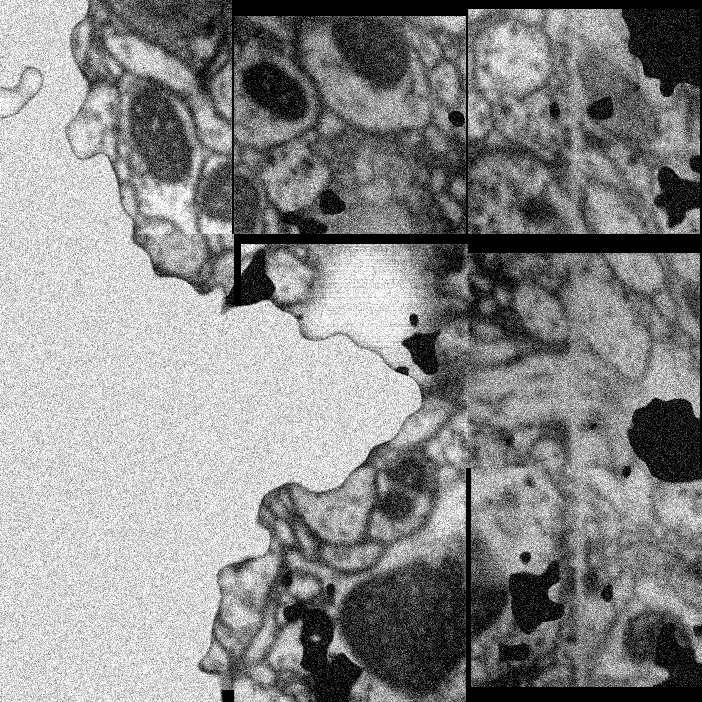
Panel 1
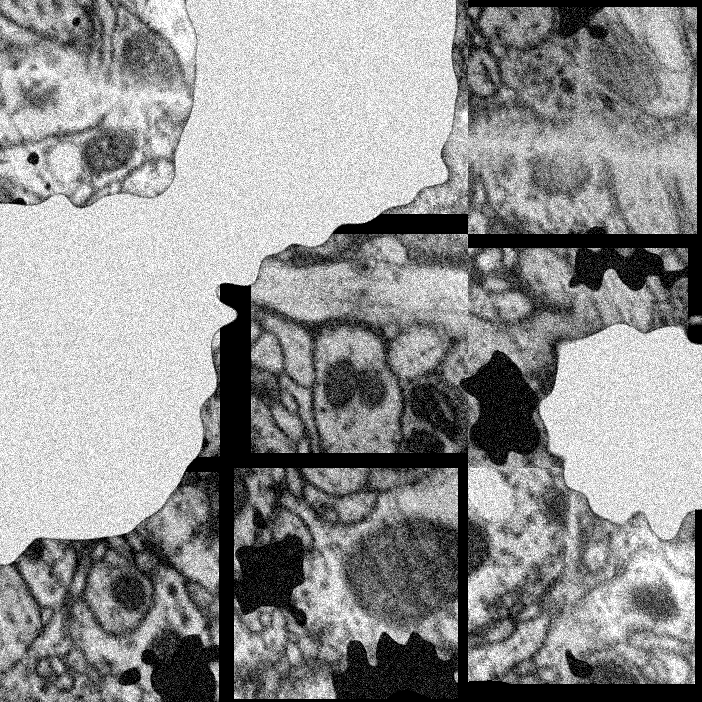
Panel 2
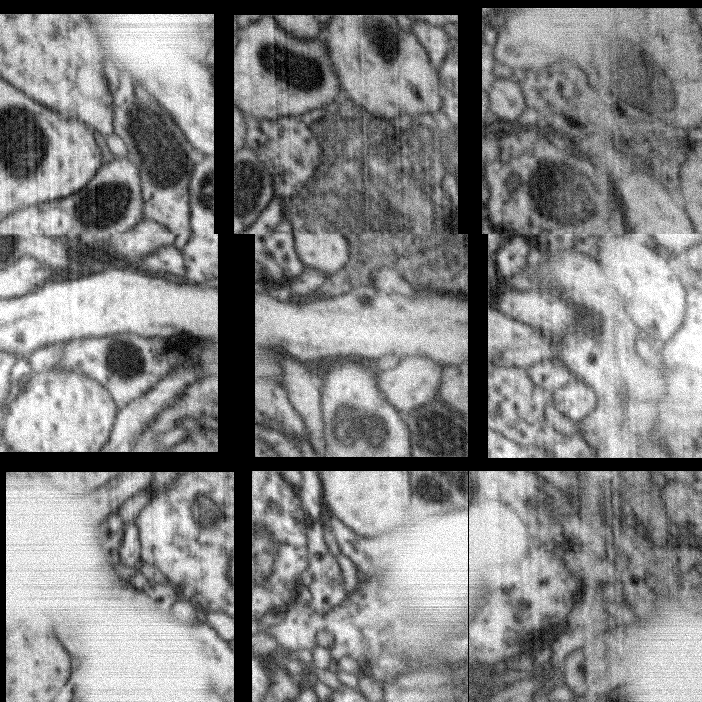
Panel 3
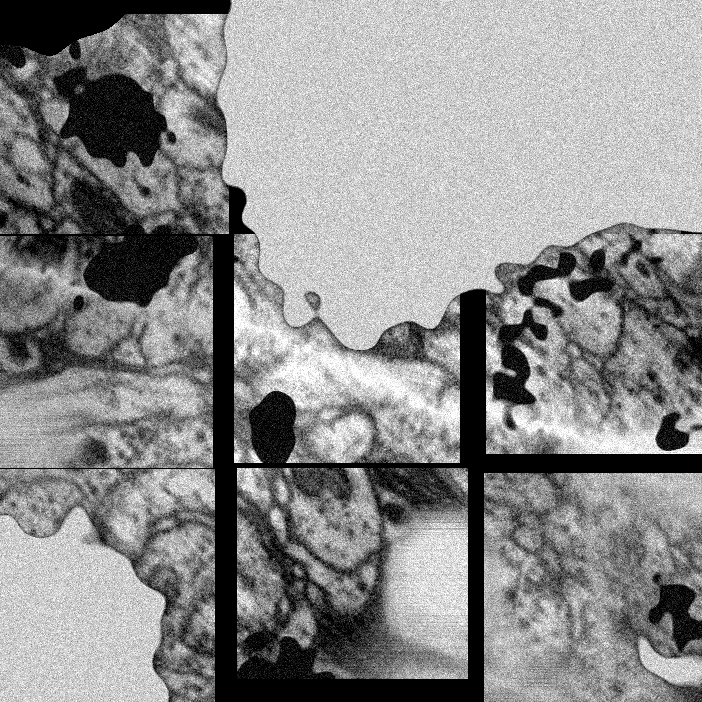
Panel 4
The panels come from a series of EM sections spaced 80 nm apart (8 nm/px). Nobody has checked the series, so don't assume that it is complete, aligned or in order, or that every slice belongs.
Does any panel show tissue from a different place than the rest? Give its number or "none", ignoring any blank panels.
none

